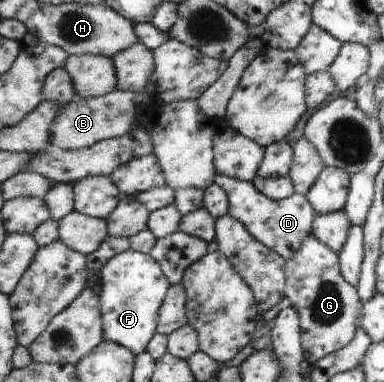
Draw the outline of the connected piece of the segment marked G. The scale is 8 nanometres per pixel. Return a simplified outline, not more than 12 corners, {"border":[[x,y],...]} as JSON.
{"border":[[311,235],[286,260],[285,296],[313,365],[357,330],[357,287]]}

